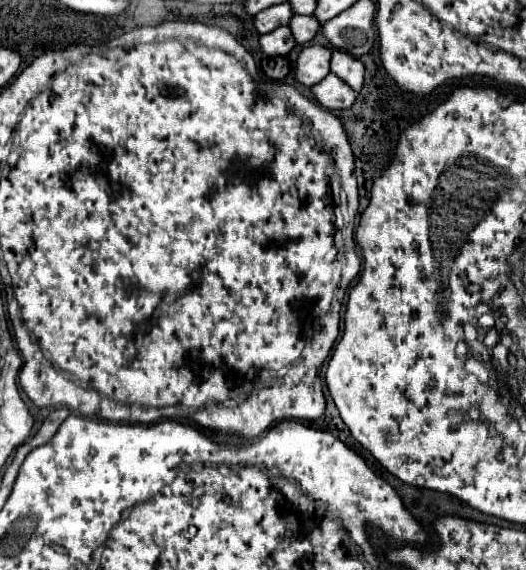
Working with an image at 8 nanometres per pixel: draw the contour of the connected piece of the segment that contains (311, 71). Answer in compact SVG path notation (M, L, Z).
M309 45L301 51L295 67L295 77L299 83L313 87L329 73L331 49L325 45Z

